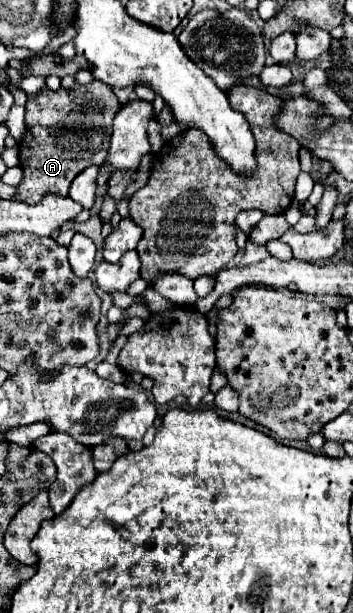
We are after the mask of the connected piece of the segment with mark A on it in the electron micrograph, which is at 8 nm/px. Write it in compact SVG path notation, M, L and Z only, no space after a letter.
M94 80L86 86L74 86L70 90L60 88L58 92L52 92L44 88L36 98L32 98L26 104L26 132L20 142L20 168L24 170L24 180L18 186L18 198L28 204L42 202L48 194L68 196L68 188L78 172L82 172L88 166L100 166L106 158L108 144L110 144L110 128L116 112L120 110L120 102L114 96L112 88Z

